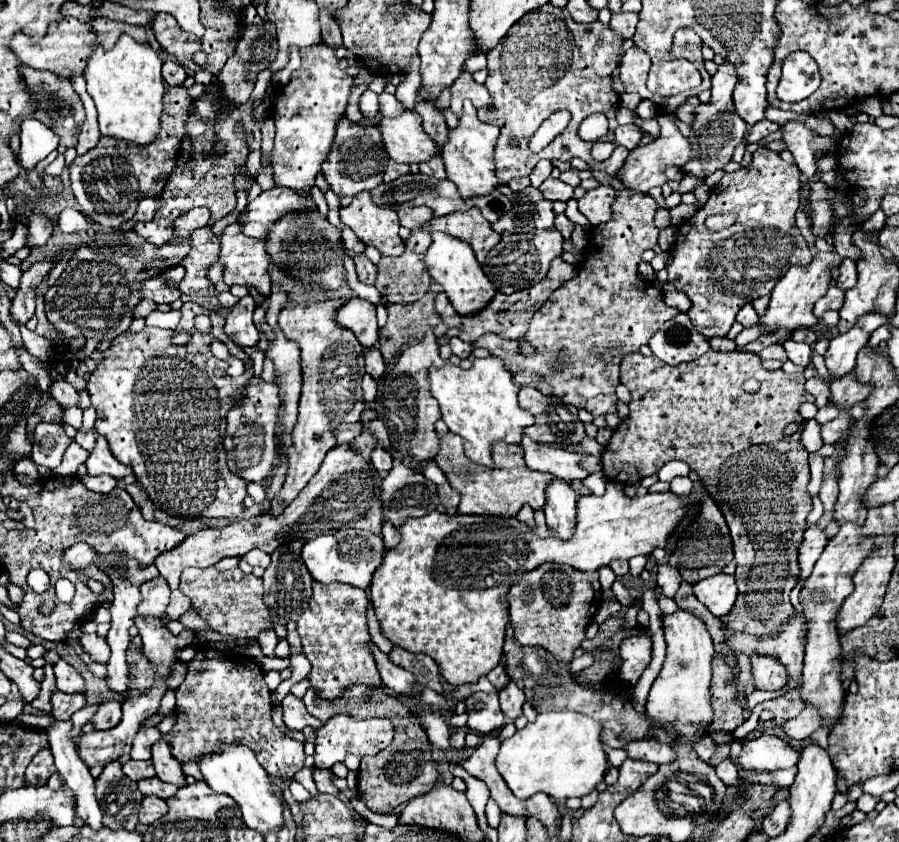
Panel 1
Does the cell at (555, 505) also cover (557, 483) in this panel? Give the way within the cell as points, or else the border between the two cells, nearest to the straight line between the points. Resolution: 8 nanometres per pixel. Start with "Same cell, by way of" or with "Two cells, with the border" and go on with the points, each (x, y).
Same cell, by way of (557, 494)

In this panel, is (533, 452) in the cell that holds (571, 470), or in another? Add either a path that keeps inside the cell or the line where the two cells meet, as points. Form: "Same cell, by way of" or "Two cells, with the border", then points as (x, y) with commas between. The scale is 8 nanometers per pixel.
Same cell, by way of (550, 463)

